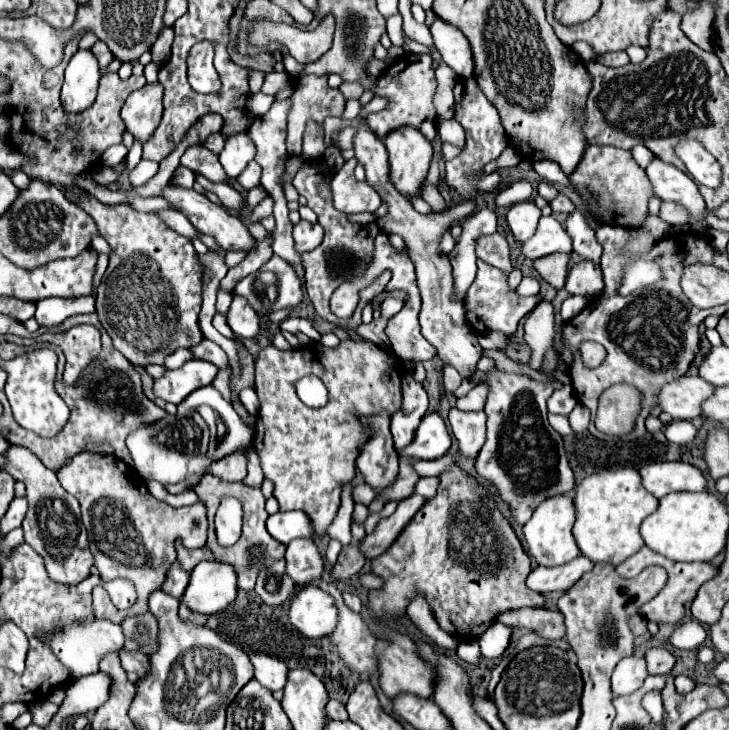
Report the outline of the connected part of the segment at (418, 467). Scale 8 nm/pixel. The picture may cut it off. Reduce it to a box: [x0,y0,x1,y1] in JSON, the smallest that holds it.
[412,454,454,478]

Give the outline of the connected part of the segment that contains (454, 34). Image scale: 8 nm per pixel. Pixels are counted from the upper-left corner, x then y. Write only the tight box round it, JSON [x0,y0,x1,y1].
[430,18,474,78]

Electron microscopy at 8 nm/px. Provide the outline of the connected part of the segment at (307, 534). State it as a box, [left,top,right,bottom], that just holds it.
[266,510,312,544]

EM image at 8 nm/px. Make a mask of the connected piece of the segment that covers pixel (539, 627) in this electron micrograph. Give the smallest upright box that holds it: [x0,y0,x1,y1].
[496,608,564,640]

